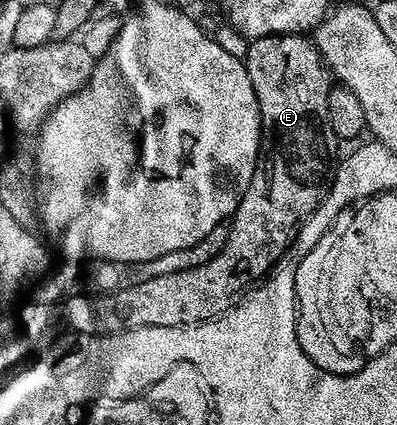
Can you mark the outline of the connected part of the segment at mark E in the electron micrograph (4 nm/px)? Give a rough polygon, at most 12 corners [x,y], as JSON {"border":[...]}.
{"border":[[305,34],[243,54],[261,113],[227,244],[199,268],[66,298],[104,336],[226,314],[335,169],[331,75]]}

